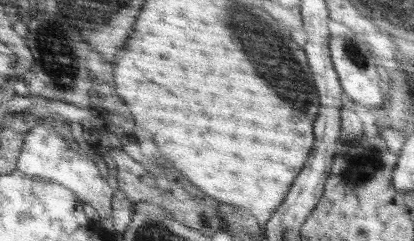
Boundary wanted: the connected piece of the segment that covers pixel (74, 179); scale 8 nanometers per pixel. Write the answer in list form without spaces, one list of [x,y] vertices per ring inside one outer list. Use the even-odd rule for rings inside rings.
[[[40,124],[38,129],[33,129],[29,135],[26,135],[17,170],[31,178],[54,179],[67,189],[73,190],[82,203],[88,203],[94,207],[102,219],[111,217],[111,201],[115,189],[108,184],[108,179],[102,177],[100,169],[94,164],[92,158],[86,159],[82,154],[76,153],[74,148],[66,144],[64,136],[56,129],[52,129],[50,125]]]

